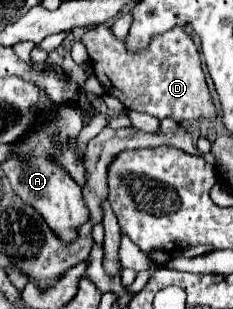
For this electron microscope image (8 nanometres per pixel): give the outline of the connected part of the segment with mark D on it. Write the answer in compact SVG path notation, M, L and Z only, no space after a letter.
M109 24L89 28L81 36L81 42L103 90L119 98L125 108L151 114L159 120L173 118L179 124L185 120L211 120L215 116L215 104L211 102L205 84L199 50L183 26L175 26L173 30L159 34L153 42L149 42L149 46L145 46L145 50L139 52L129 52L125 38L115 38Z

